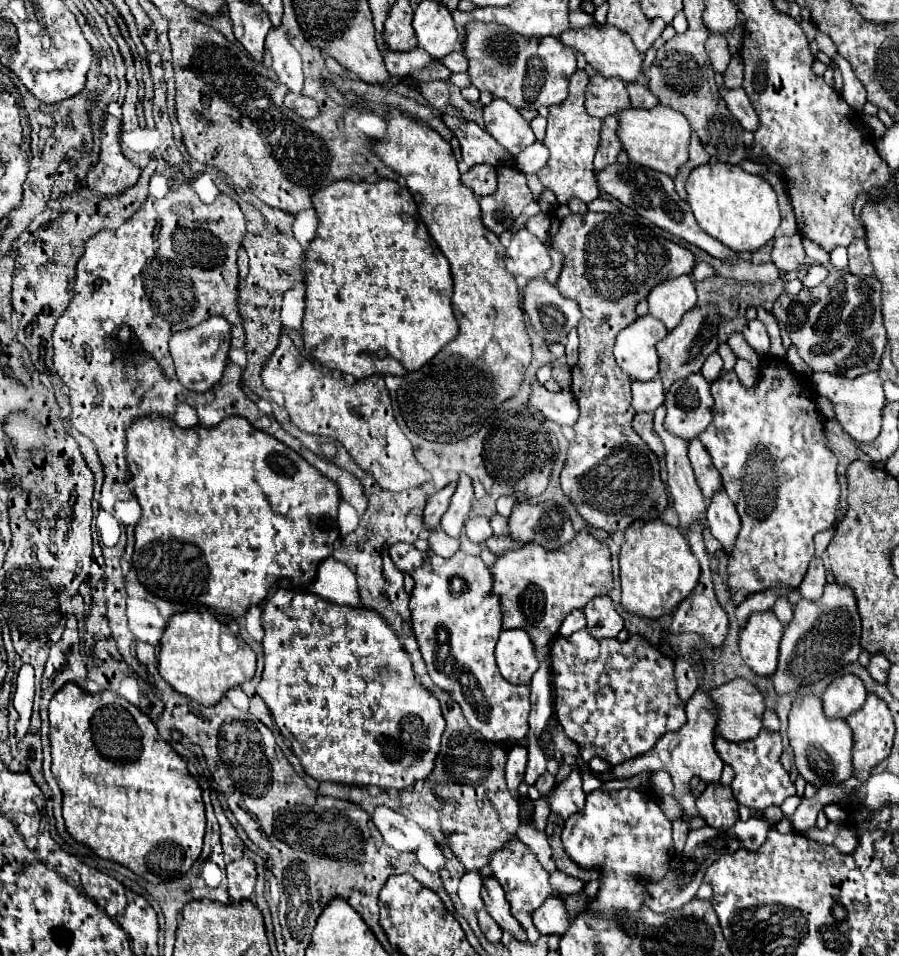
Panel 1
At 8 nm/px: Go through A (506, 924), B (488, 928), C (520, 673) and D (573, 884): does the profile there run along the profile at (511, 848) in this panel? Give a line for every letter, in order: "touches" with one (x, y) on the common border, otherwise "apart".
A: touches (509, 906)
B: apart
C: apart
D: touches (550, 884)

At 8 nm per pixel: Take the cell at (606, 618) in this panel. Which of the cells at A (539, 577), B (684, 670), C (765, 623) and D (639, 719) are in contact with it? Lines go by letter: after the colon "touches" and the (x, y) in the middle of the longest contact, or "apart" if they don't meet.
A: touches (593, 598)
B: apart
C: apart
D: touches (597, 638)

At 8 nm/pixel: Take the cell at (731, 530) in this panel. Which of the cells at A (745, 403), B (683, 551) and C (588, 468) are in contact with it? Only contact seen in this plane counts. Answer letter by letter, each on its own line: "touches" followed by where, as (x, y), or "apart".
A: touches (739, 519)
B: apart
C: apart

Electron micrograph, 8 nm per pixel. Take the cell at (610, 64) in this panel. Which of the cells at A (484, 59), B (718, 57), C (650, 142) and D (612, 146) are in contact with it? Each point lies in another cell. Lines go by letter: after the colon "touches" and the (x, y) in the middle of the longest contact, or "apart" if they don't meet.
A: touches (567, 44)
B: apart
C: apart
D: apart

